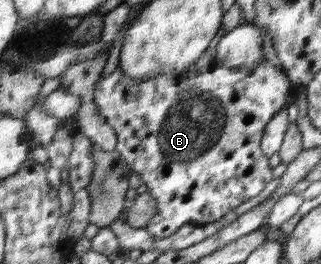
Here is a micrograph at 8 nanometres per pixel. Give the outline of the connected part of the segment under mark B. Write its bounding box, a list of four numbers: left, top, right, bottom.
[94,47,290,240]

